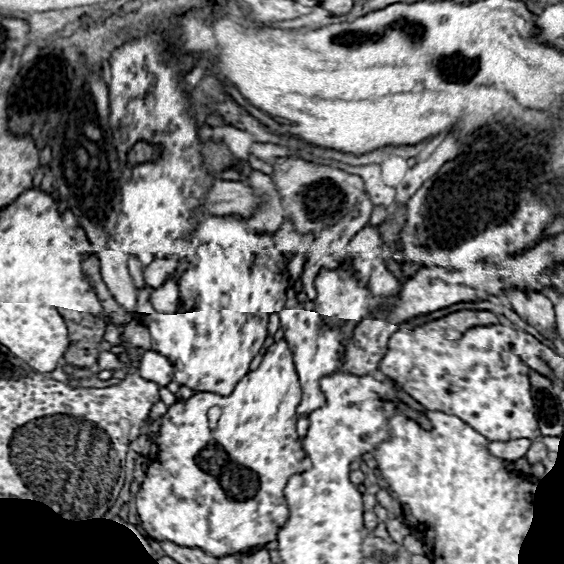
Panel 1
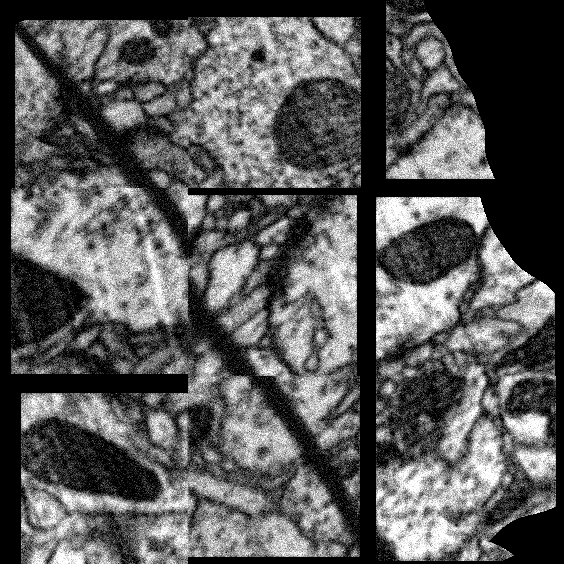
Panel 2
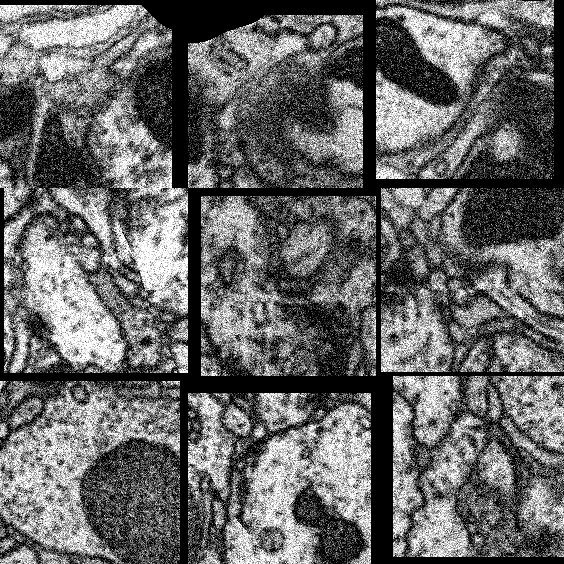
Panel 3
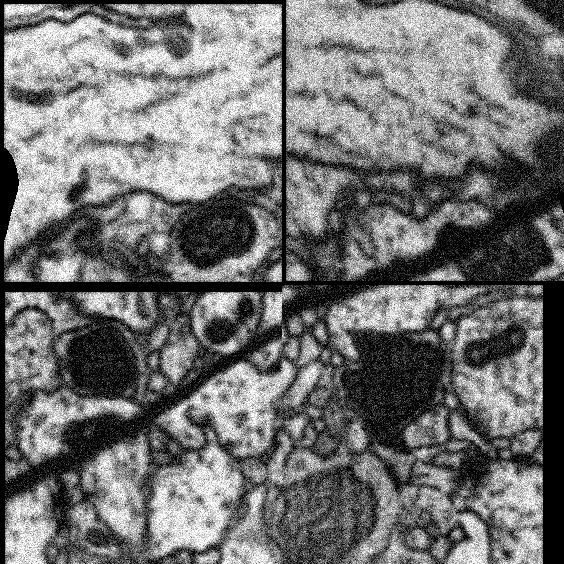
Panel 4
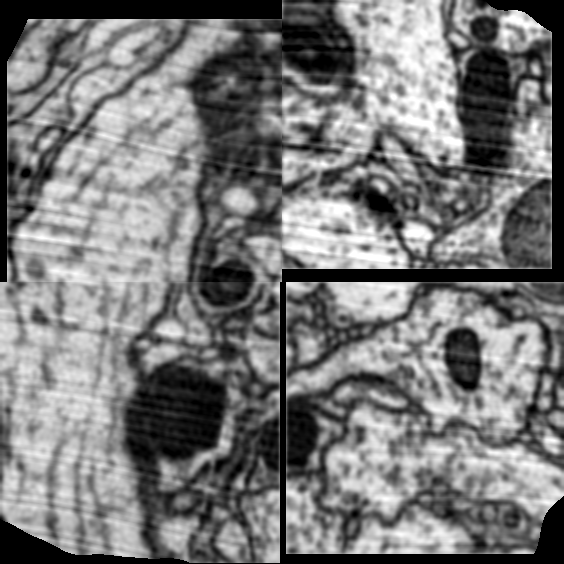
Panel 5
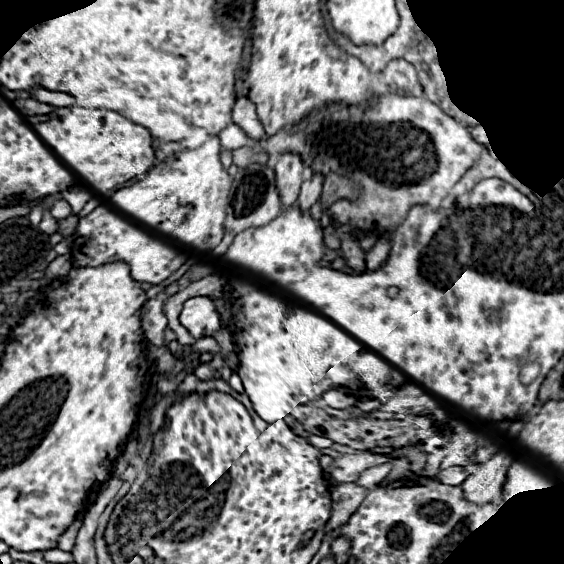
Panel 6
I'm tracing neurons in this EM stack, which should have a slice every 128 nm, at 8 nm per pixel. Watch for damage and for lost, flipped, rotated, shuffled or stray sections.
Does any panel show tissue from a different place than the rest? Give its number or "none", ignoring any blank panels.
none

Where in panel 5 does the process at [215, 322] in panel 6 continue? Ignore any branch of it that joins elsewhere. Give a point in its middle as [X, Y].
[419, 237]

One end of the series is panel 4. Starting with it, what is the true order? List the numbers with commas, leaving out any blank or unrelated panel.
4, 5, 1, 3, 2, 6

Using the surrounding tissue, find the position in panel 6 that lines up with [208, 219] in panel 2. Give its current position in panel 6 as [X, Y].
[230, 367]

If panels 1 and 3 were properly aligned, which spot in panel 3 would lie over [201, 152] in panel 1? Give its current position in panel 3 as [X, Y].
[240, 208]

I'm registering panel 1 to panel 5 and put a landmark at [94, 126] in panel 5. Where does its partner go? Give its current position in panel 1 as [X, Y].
[234, 3]

